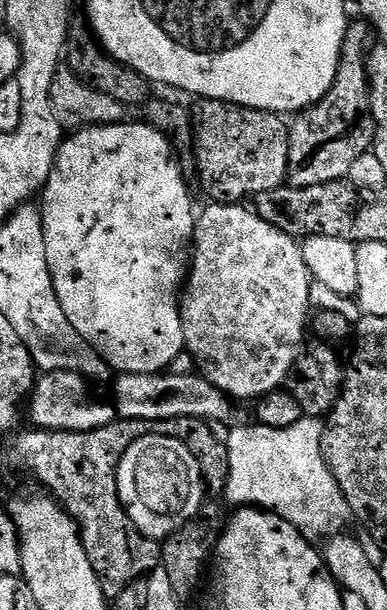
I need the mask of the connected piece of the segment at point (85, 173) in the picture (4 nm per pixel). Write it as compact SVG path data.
M137 122L128 124L93 124L91 128L81 128L73 131L72 136L63 141L56 155L52 173L47 184L42 189L44 204L44 233L46 234L46 258L50 266L50 274L54 282L54 290L58 294L58 302L62 302L62 310L66 310L66 318L70 318L70 326L78 330L78 334L100 353L108 364L109 369L123 374L150 374L171 369L176 359L185 351L184 331L180 317L180 301L182 289L186 284L186 269L190 264L190 253L194 248L196 235L197 209L192 209L192 196L188 193L188 184L184 181L184 172L172 153L173 141L156 128Z

